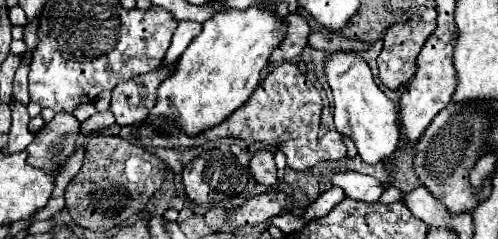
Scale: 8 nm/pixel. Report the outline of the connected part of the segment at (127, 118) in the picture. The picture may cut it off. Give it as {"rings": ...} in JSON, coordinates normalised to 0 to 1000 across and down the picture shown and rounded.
{"rings":[[[321,272],[309,297],[265,322],[265,339],[241,347],[225,381],[225,439],[221,464],[233,490],[237,523],[265,523],[289,506],[313,431],[313,372],[337,305],[345,305],[349,272]]]}

